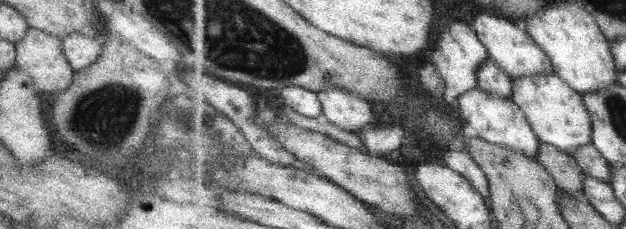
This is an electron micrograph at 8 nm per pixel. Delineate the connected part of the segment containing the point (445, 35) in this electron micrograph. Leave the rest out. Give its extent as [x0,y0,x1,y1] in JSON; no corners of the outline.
[430,16,489,105]

